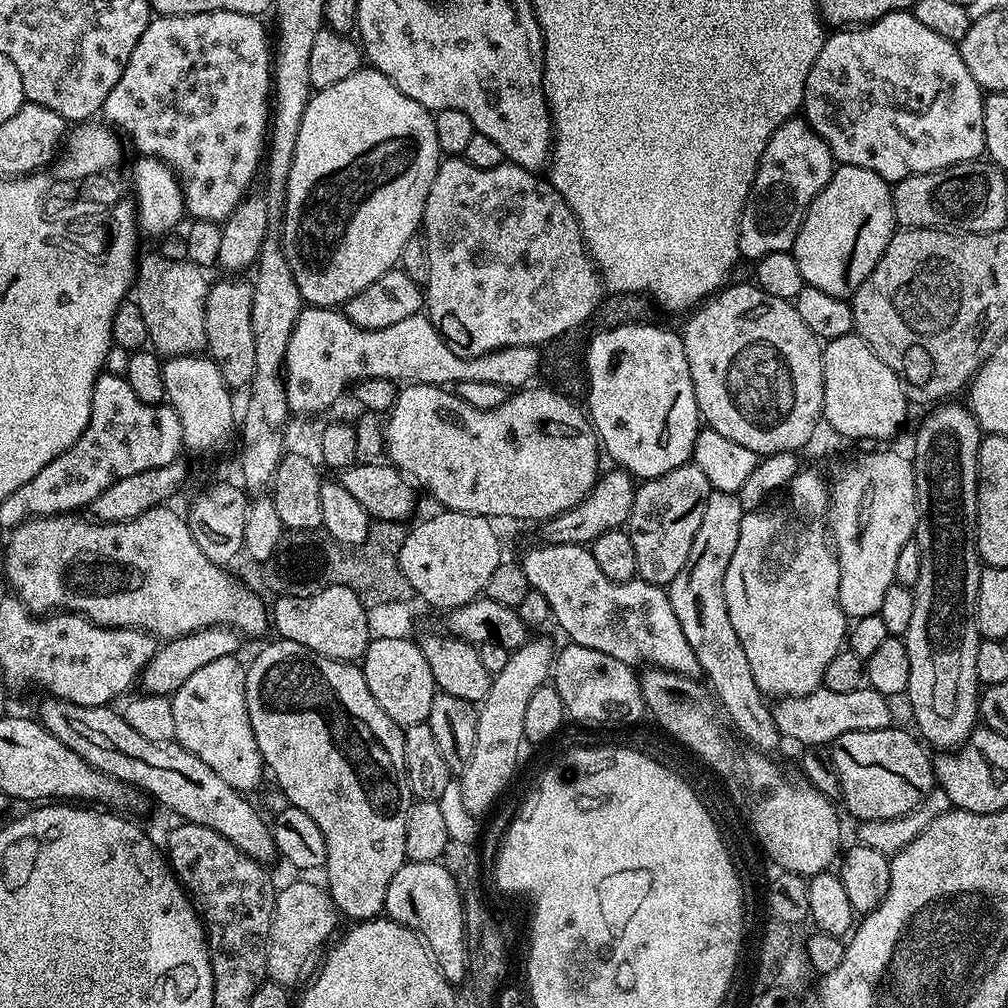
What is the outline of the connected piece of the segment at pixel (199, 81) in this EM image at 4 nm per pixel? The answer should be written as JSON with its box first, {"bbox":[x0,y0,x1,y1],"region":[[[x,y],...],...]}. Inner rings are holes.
{"bbox":[102,12,274,222],"region":[[[203,12],[202,14],[186,14],[185,16],[157,15],[155,18],[148,21],[148,25],[142,34],[142,38],[138,38],[138,46],[134,46],[134,54],[130,54],[130,62],[126,62],[126,70],[122,70],[122,78],[118,78],[118,86],[114,86],[114,90],[110,90],[110,94],[104,103],[102,109],[103,119],[107,121],[113,129],[119,130],[123,133],[125,137],[127,137],[126,135],[129,136],[129,138],[132,139],[133,146],[137,148],[137,153],[139,153],[140,156],[159,156],[161,160],[165,160],[167,164],[171,165],[171,168],[180,181],[181,190],[184,192],[184,206],[187,215],[191,217],[192,220],[214,220],[217,222],[227,220],[230,213],[238,207],[241,200],[249,195],[250,189],[248,189],[248,187],[251,186],[252,179],[256,176],[256,171],[258,171],[259,168],[261,171],[262,161],[266,156],[266,141],[270,136],[270,97],[274,92],[274,56],[270,51],[270,32],[269,29],[268,32],[264,29],[264,22],[265,21],[259,16],[238,14],[237,12]]]}

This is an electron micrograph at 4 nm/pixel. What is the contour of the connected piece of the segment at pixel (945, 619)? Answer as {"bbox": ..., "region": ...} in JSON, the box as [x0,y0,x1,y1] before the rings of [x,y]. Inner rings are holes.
{"bbox":[902,402,982,750],"region":[[[944,402],[933,407],[932,412],[920,424],[920,429],[916,432],[916,456],[914,455],[914,467],[916,469],[916,501],[918,502],[918,522],[916,523],[915,541],[920,548],[922,558],[922,571],[918,574],[918,582],[912,593],[913,613],[910,619],[908,632],[902,637],[906,650],[910,654],[910,682],[906,693],[906,701],[912,707],[912,716],[916,719],[915,731],[919,739],[925,745],[936,750],[955,750],[963,744],[965,738],[972,733],[972,729],[977,727],[978,713],[980,710],[980,692],[978,691],[978,681],[974,674],[974,662],[978,655],[978,646],[981,642],[981,634],[976,628],[976,595],[978,594],[978,582],[980,581],[980,569],[982,561],[976,552],[976,463],[978,462],[978,450],[982,433],[980,423],[972,416],[971,411],[963,403]]]}

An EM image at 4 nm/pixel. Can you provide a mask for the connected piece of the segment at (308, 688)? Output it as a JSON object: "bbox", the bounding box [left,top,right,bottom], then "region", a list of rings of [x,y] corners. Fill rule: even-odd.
{"bbox":[244,638,414,922],"region":[[[281,638],[274,639],[273,644],[268,644],[252,660],[252,665],[247,665],[244,673],[244,685],[246,686],[246,710],[250,714],[250,726],[254,730],[254,738],[258,742],[260,757],[264,760],[265,769],[276,779],[278,787],[284,791],[284,796],[289,805],[298,810],[306,810],[314,822],[322,830],[326,838],[326,862],[324,868],[328,872],[326,887],[332,901],[336,904],[337,913],[341,917],[349,916],[349,921],[359,922],[362,920],[377,919],[384,912],[386,902],[386,890],[390,886],[390,878],[398,874],[398,870],[406,863],[406,818],[408,811],[412,809],[414,797],[408,785],[406,774],[406,762],[404,761],[404,728],[395,724],[374,702],[374,694],[370,694],[370,686],[366,686],[363,667],[355,663],[344,663],[338,660],[331,660],[330,657],[320,656],[316,652],[301,648],[298,642]]]}

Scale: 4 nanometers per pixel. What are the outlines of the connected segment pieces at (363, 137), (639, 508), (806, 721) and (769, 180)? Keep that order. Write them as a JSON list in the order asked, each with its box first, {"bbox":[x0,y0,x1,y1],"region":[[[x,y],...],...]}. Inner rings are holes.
[{"bbox":[282,66,442,309],"region":[[[371,66],[361,67],[335,86],[319,89],[308,101],[282,219],[286,262],[305,305],[339,309],[399,265],[406,242],[421,231],[426,198],[440,168],[442,153],[432,118],[433,113],[414,98],[406,98],[386,74]]]},{"bbox":[626,462,713,586],"region":[[[691,462],[656,476],[652,480],[643,481],[637,487],[634,506],[628,515],[626,531],[630,542],[634,542],[636,574],[639,579],[648,584],[667,586],[674,582],[674,578],[678,578],[678,570],[682,570],[682,566],[686,566],[686,558],[690,558],[690,546],[694,546],[694,534],[698,534],[698,526],[702,526],[706,498],[710,498],[713,491],[706,474],[702,474],[702,470],[698,470],[698,466]]]},{"bbox":[770,686,893,746],"region":[[[821,686],[805,696],[779,697],[770,709],[781,737],[808,744],[804,746],[830,746],[842,734],[893,727],[892,708],[888,704],[889,697],[867,686],[850,690],[850,694],[834,694],[834,690]]]},{"bbox":[738,118,833,262],"region":[[[793,118],[782,122],[782,126],[774,130],[766,150],[762,150],[752,189],[742,210],[738,238],[741,257],[755,262],[766,254],[791,252],[810,202],[814,202],[822,186],[830,182],[833,171],[830,146],[808,125],[807,120]]]}]

